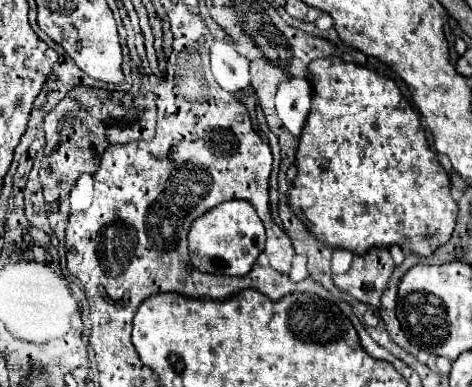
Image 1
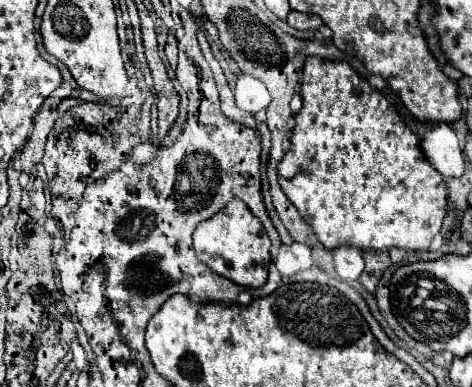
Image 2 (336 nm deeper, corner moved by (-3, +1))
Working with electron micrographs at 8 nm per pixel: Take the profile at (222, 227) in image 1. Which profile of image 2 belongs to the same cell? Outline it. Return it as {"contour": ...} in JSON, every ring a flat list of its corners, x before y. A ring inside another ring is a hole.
{"contour":[[242,201,228,203,220,213,200,223,194,231,194,249,202,263,206,263,214,273,242,285,248,289,262,287,268,279,270,265,270,239,262,223,248,211]]}

